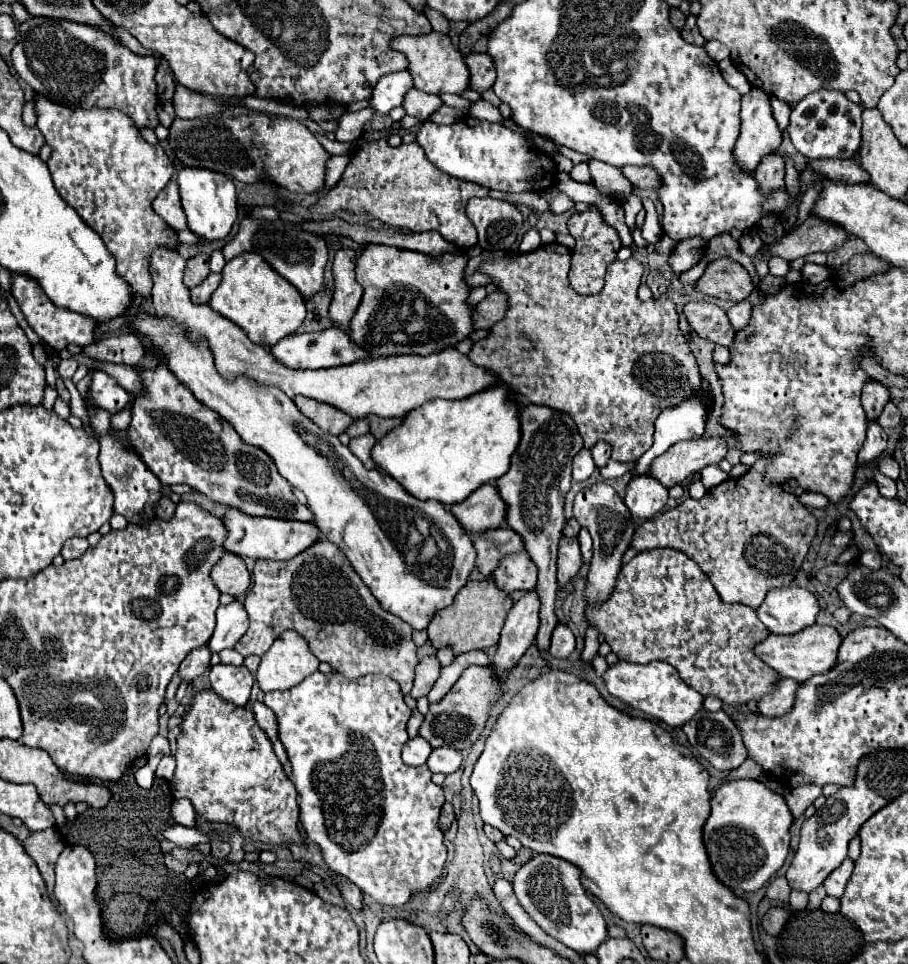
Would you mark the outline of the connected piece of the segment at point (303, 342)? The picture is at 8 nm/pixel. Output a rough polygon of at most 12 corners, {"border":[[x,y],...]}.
{"border":[[341,327],[287,335],[271,355],[291,369],[365,359]]}

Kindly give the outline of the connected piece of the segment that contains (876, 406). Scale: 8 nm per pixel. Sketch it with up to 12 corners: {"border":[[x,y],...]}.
{"border":[[869,379],[861,403],[867,419],[877,419],[889,401],[889,389]]}

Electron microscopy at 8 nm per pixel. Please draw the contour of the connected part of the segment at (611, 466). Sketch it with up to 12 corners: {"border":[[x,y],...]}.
{"border":[[609,461],[599,469],[603,479],[617,479],[633,469],[633,463]]}

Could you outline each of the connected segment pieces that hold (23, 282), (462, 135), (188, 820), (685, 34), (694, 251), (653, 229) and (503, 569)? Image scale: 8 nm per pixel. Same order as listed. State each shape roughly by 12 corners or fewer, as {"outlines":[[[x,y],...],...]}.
{"outlines":[[[11,275],[11,295],[51,349],[93,341],[97,321],[55,307],[41,285]],[[425,121],[447,175],[505,193],[553,185],[553,161],[511,129]],[[175,799],[175,823],[195,827],[195,811],[187,799]],[[689,15],[681,37],[687,43],[703,45],[695,25],[697,17]],[[685,239],[669,259],[673,273],[683,273],[697,265],[703,243]],[[643,199],[647,217],[641,235],[647,245],[661,239],[661,227],[655,213],[655,203]],[[529,553],[507,555],[493,573],[497,587],[529,591],[537,565]]]}

